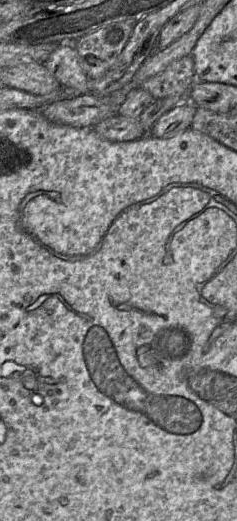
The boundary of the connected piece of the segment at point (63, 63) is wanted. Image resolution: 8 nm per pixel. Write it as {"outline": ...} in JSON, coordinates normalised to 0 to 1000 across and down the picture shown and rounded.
{"outline":[[[245,90],[207,106],[186,125],[262,167],[300,171],[321,182],[371,179],[376,148],[333,121],[316,92]]]}

